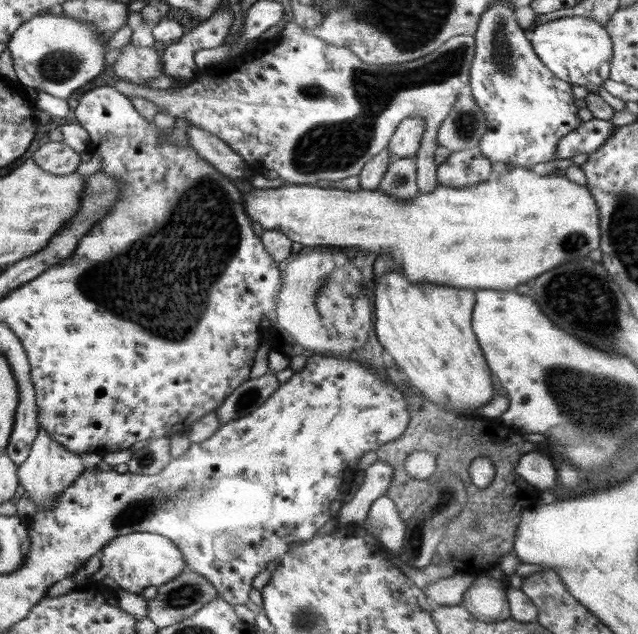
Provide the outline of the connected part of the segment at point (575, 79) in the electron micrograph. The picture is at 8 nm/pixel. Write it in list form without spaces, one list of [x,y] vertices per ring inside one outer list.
[[[565,17],[551,22],[534,25],[525,30],[532,50],[560,80],[569,82],[580,93],[593,93],[609,79],[612,44],[608,31],[590,18]]]

